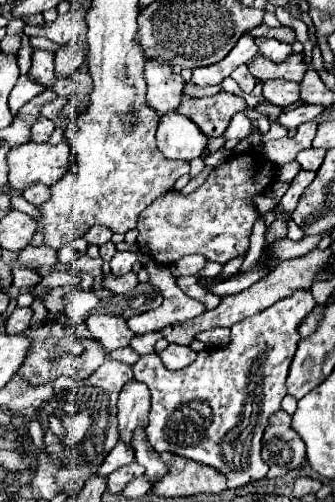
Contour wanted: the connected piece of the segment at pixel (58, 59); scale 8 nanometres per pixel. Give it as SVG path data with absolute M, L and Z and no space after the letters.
M65 44L55 52L55 76L67 78L85 62L85 50L77 44Z

